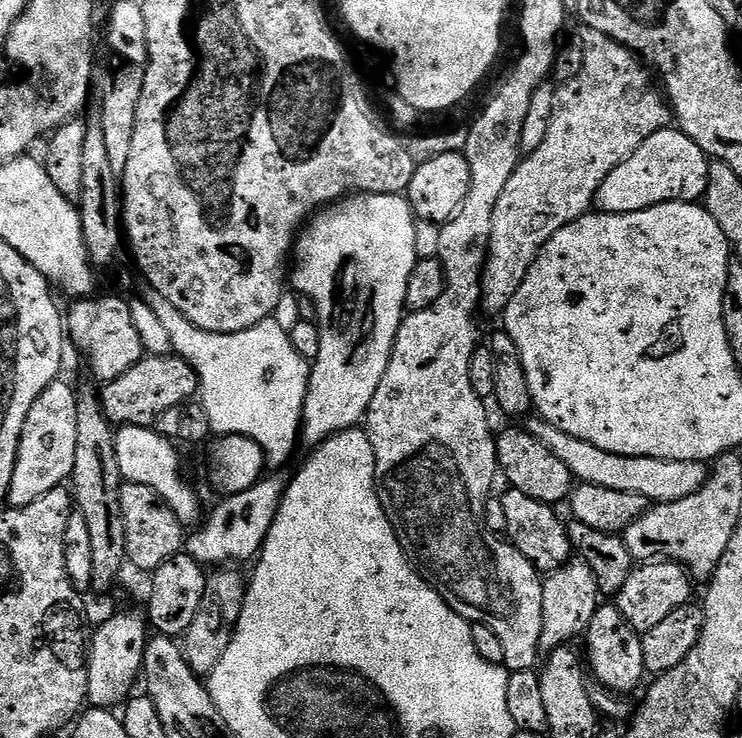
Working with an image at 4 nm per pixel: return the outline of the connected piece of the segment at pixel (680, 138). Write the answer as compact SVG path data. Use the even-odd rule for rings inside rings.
M675 126L663 128L650 134L626 162L614 166L614 170L606 174L596 191L595 207L610 214L634 214L675 200L703 201L709 163L710 157L687 134Z

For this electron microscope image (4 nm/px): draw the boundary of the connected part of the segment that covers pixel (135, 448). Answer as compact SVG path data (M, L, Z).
M130 426L129 428L121 427L115 433L114 445L116 466L121 481L141 484L154 490L181 522L201 519L200 504L196 501L196 492L184 481L184 476L180 473L180 456L176 453L177 445L171 439L160 437L152 428Z

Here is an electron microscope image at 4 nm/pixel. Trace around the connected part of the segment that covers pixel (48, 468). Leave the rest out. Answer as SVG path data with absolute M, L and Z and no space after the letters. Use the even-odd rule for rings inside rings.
M57 378L33 404L28 417L24 419L20 445L14 466L14 478L10 482L7 503L14 508L30 506L42 494L61 487L71 477L74 470L74 450L78 434L76 430L77 389L63 384Z

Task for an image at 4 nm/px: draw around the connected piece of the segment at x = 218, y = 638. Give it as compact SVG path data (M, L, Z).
M216 570L204 581L202 602L198 602L198 610L194 613L194 622L182 637L184 660L190 670L199 678L206 678L218 666L218 658L226 654L226 646L230 646L230 638L234 638L234 630L238 626L238 618L242 614L245 577L240 577L236 570Z

